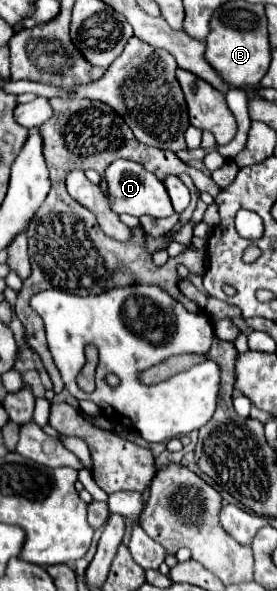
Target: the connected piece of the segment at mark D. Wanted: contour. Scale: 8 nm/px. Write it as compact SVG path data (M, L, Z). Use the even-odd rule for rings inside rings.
M118 159L114 161L108 169L106 169L106 181L108 181L108 201L114 213L122 215L150 215L150 217L170 217L174 213L168 191L164 187L164 183L160 179L156 179L156 175L152 175L150 171L146 171L144 167L140 167L134 161L124 161Z

